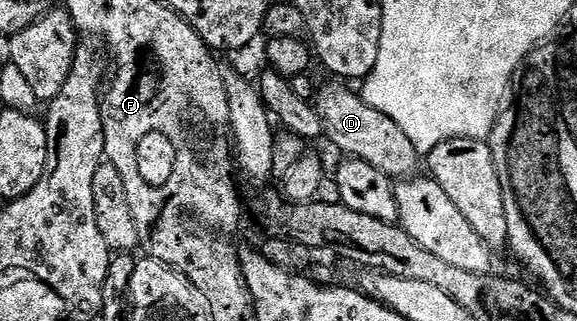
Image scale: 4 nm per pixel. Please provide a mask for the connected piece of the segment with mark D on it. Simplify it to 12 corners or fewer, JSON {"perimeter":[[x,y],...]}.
{"perimeter":[[352,86],[315,95],[324,138],[391,181],[419,153],[407,133]]}

